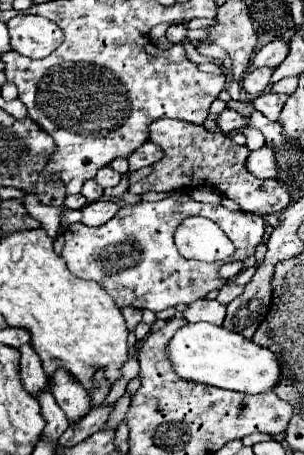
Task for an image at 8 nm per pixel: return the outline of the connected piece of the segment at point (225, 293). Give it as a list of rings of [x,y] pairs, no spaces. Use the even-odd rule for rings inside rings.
[[[228,280],[222,288],[220,288],[220,294],[218,294],[218,298],[216,300],[220,300],[222,304],[230,304],[236,296],[240,296],[244,292],[244,286],[238,286],[238,284],[234,284],[232,280]]]

